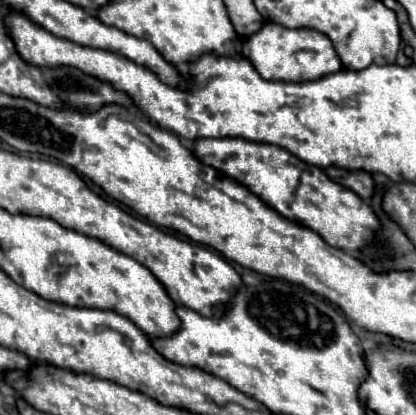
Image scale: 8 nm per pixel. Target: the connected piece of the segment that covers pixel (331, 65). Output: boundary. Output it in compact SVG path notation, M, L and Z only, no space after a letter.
M267 22L259 32L245 38L243 56L251 60L255 70L265 80L307 82L307 80L317 80L317 78L323 78L327 74L341 70L341 62L335 50L331 48L331 40L327 40L327 36L309 28L291 30L273 22Z

